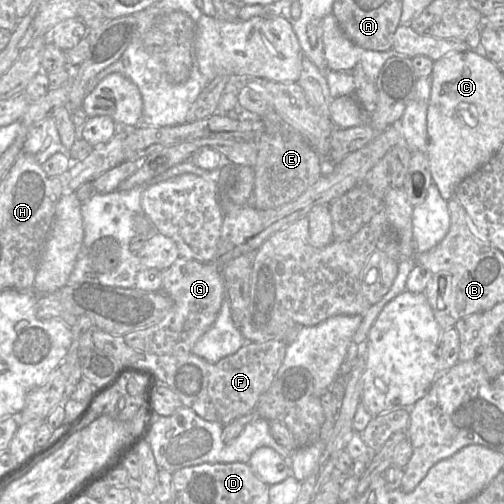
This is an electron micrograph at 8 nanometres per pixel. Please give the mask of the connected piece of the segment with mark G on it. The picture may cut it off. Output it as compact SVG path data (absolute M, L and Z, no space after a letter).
M179 257L162 273L162 292L173 300L166 316L158 323L123 336L125 343L138 351L178 355L192 353L196 342L214 324L220 311L226 287L221 269L211 262Z

